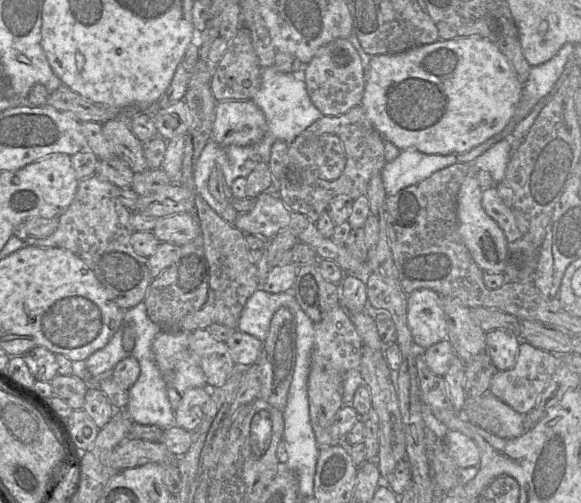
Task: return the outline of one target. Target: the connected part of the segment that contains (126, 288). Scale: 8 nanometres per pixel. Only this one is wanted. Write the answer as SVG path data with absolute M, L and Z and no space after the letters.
M96 174L80 180L72 203L58 217L59 225L55 232L46 237L29 236L24 244L43 248L64 248L77 255L94 272L99 282L112 295L113 301L123 310L128 310L144 301L153 279L149 270L149 257L139 255L131 245L130 239L135 232L130 223L132 212L118 200L119 189Z

